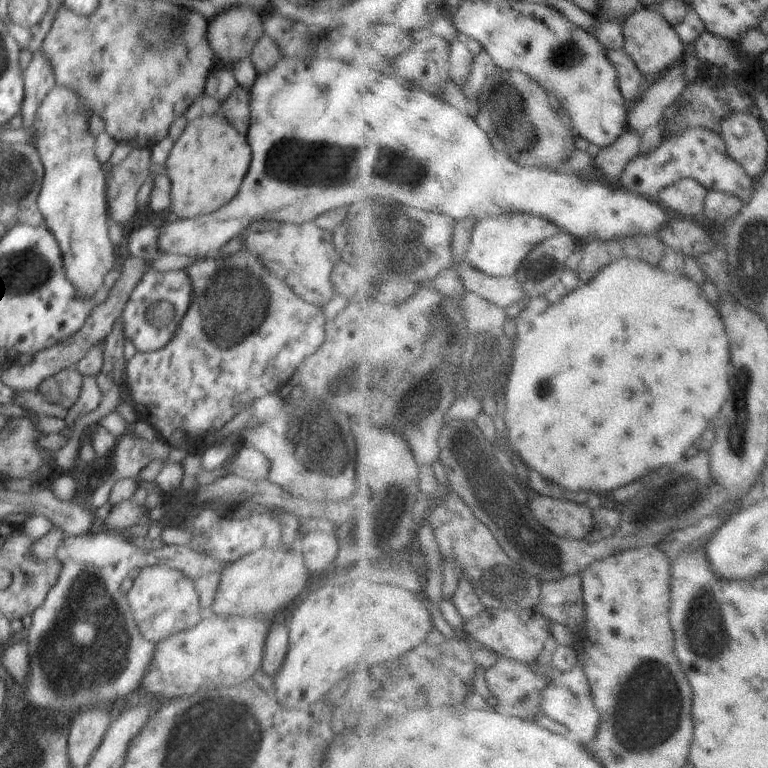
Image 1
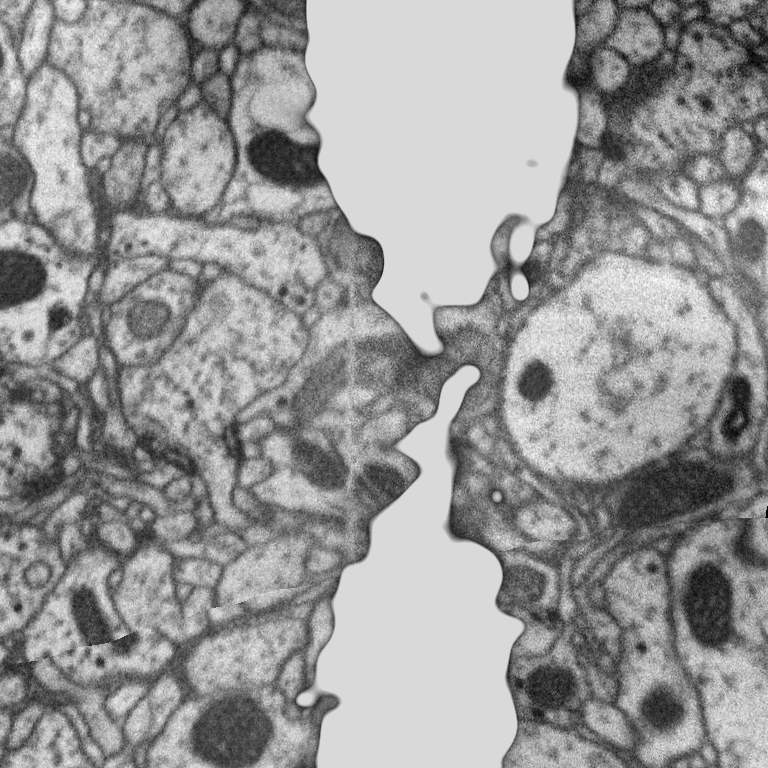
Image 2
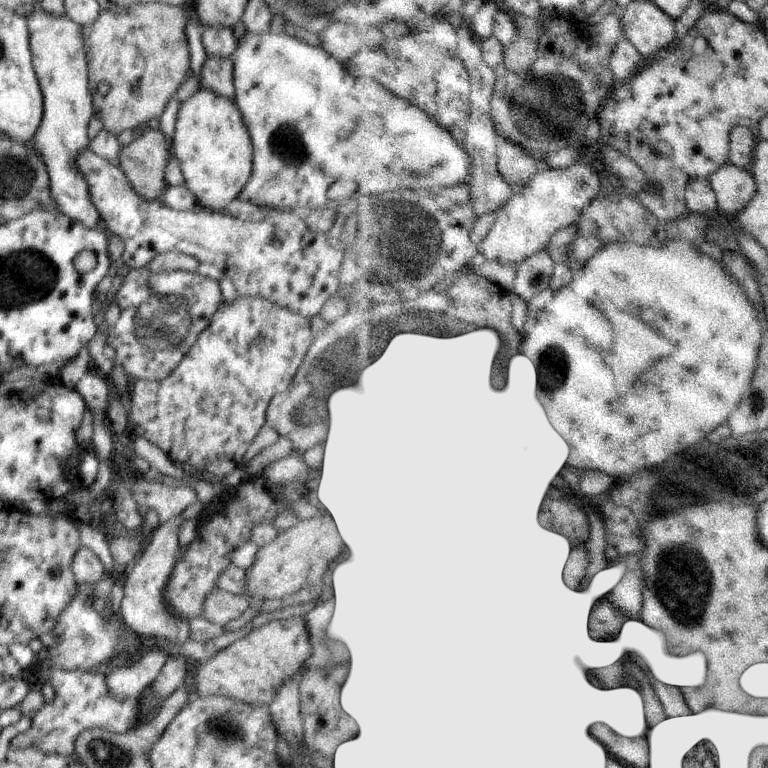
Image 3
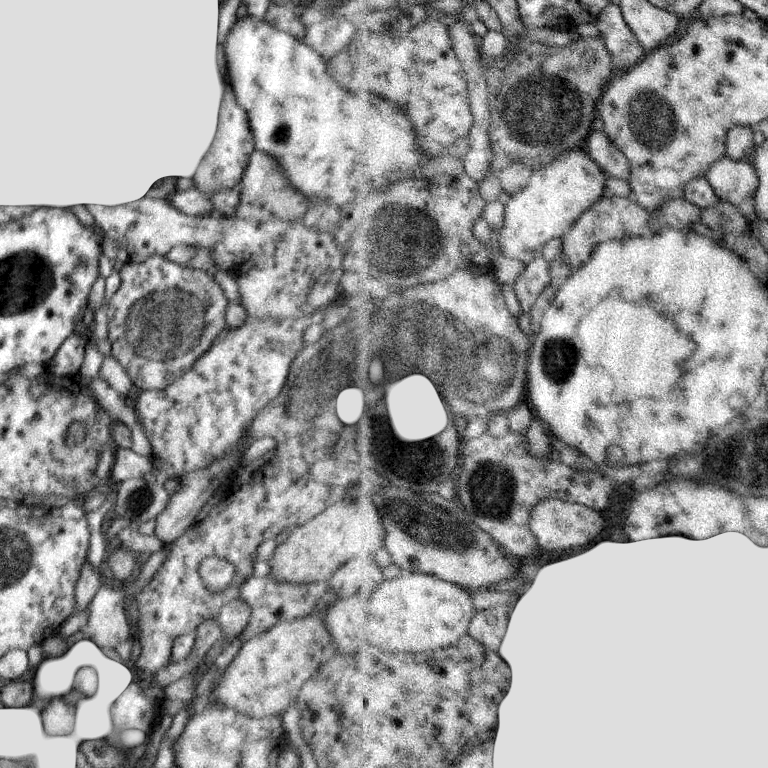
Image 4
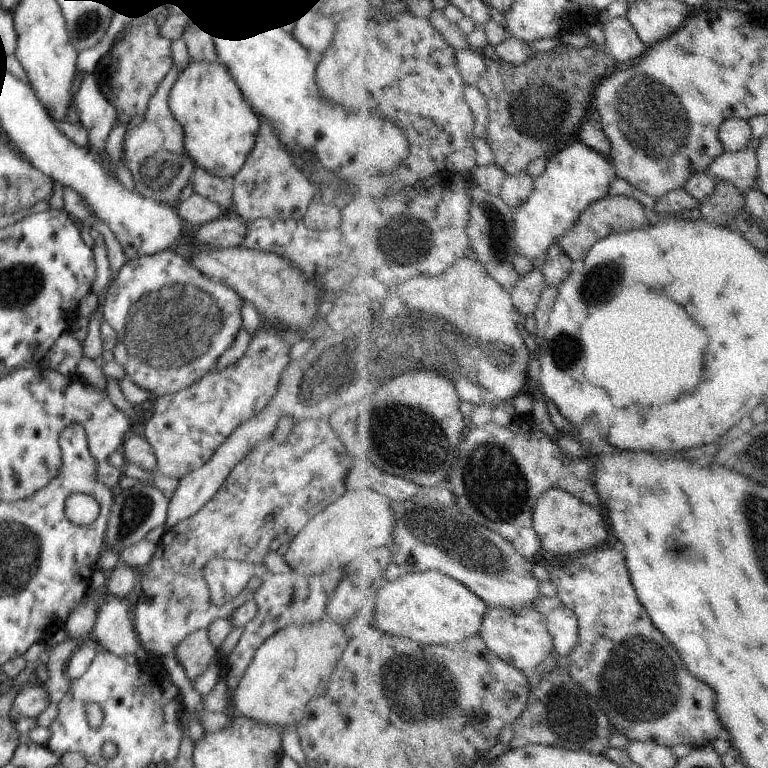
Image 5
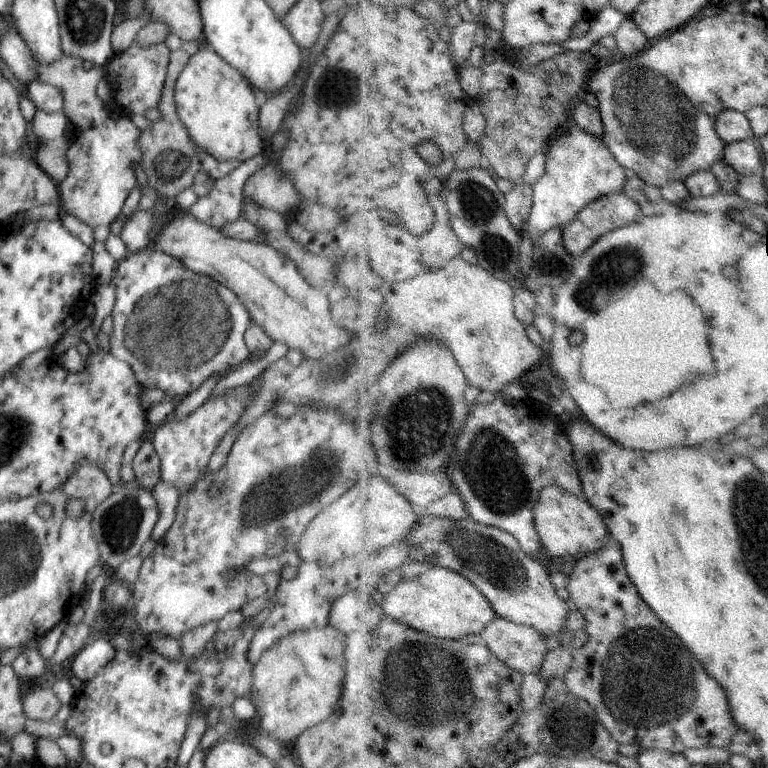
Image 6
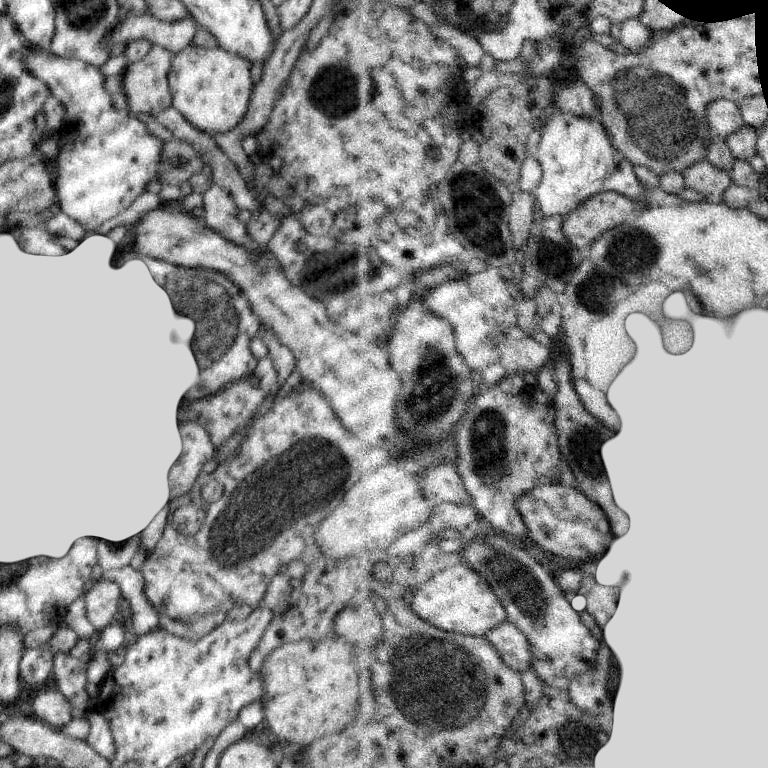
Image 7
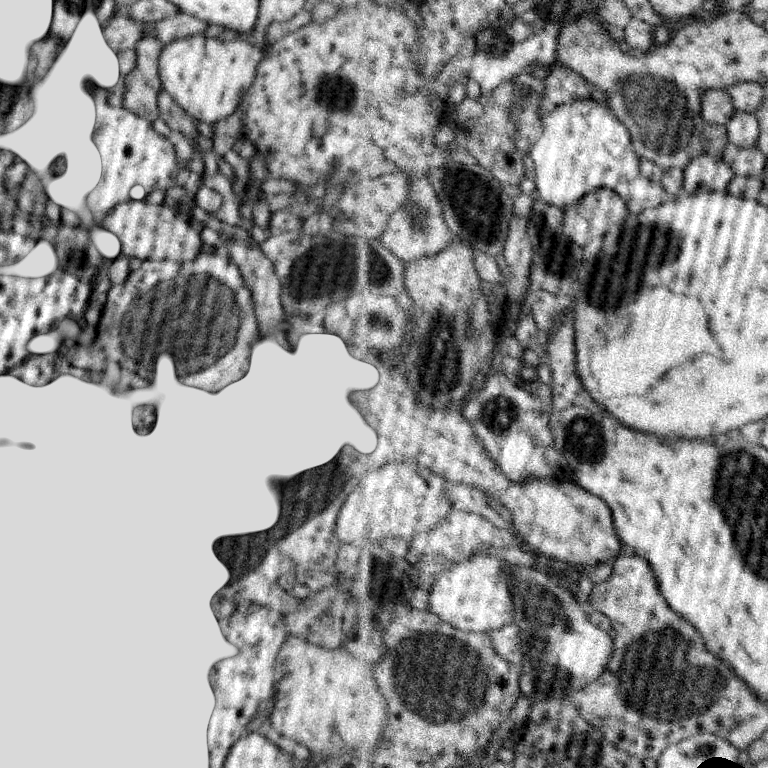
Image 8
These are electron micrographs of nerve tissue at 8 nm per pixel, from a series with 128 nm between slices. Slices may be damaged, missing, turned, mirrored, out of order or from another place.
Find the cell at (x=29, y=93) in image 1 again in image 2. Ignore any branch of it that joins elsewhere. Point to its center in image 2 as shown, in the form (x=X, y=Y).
(x=33, y=50)

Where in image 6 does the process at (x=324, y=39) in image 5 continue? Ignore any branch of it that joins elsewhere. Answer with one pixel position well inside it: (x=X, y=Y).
(x=304, y=21)

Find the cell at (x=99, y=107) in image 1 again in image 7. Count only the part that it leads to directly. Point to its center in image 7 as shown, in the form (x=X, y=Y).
(x=146, y=83)

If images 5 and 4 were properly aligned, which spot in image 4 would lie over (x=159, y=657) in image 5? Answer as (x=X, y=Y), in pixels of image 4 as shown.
(x=159, y=657)

